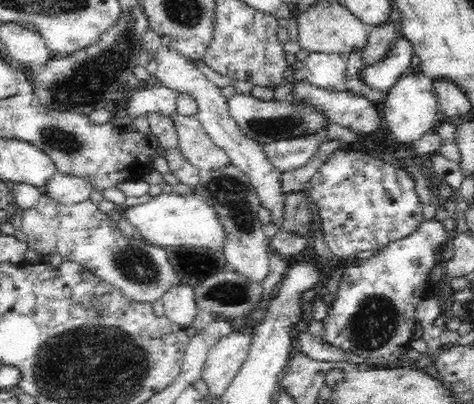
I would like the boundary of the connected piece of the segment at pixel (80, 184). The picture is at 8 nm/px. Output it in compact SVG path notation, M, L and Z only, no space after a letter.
M57 171L46 182L43 194L61 204L80 204L91 198L92 191L93 187L88 179Z

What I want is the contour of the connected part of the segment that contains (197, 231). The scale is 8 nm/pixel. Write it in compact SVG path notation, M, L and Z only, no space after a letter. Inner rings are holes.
M196 191L192 194L161 193L144 204L123 207L121 210L138 236L156 246L192 246L212 254L222 254L229 238L225 224L221 222L213 204Z

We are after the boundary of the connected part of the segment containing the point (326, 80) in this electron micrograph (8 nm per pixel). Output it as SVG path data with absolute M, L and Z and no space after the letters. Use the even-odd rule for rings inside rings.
M310 53L301 65L305 81L318 88L344 90L346 58L338 54Z

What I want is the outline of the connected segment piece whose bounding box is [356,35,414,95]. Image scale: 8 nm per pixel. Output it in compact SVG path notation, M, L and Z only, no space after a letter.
M400 35L382 60L364 63L356 78L364 86L376 88L385 95L387 90L394 86L400 75L411 69L410 63L413 54L411 42Z

